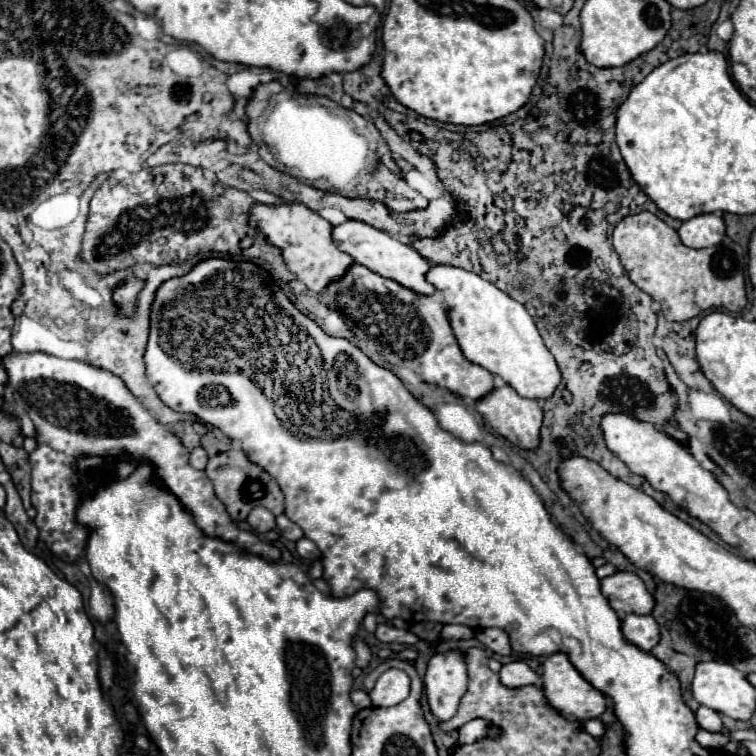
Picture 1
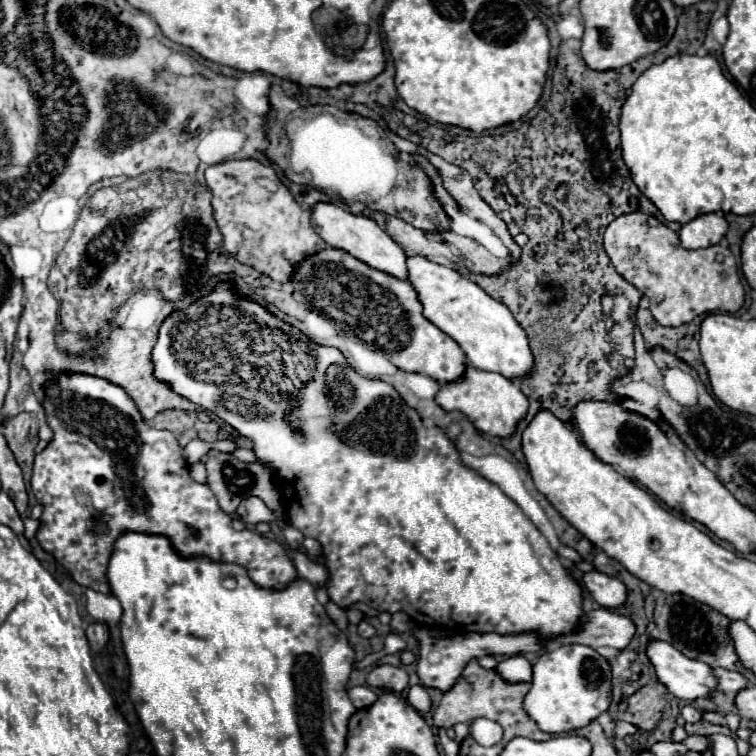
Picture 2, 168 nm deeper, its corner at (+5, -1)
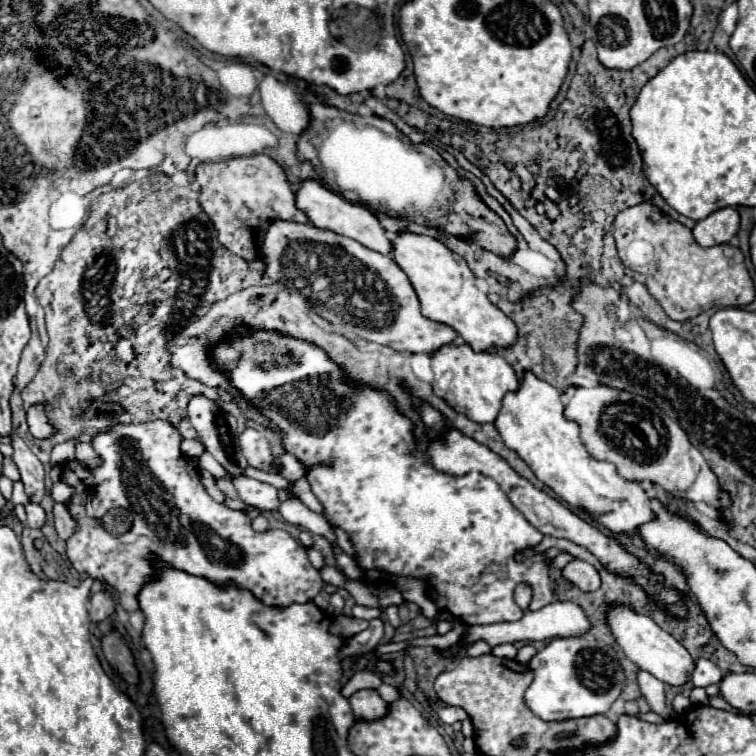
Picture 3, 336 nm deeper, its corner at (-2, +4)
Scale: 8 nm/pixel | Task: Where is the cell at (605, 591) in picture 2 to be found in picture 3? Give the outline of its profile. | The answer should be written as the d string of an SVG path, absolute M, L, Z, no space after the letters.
M580 559L570 561L564 569L562 569L564 579L568 579L572 585L576 585L582 591L596 591L600 587L600 575L598 571Z

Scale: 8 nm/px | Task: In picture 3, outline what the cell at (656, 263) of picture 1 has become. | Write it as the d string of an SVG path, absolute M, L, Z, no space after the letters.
M640 203L620 211L614 219L614 239L622 263L646 277L644 283L650 295L674 321L688 321L712 307L746 307L754 301L754 283L738 247L732 243L708 249L700 247L688 227L666 219L652 203Z

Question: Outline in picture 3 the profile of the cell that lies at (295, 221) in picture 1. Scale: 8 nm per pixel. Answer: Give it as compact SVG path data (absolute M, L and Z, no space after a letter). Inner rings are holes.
M268 155L234 157L218 163L200 163L194 181L200 187L198 203L218 229L218 241L246 261L260 257L266 227L276 219L308 223L308 217L294 207L294 191L286 181L284 169ZM262 227L262 229L254 229Z

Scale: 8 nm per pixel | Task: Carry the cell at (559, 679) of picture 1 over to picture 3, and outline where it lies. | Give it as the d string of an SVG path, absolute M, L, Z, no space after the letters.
M556 637L530 659L528 667L534 673L534 681L526 689L524 699L530 711L544 721L564 721L606 713L620 695L624 683L624 671L616 651L596 639Z

